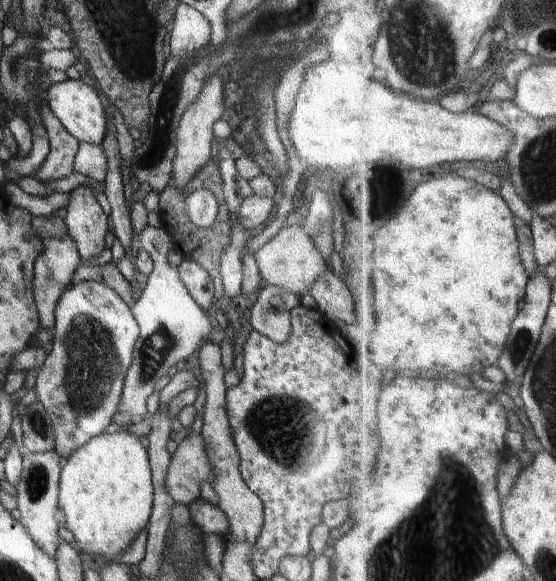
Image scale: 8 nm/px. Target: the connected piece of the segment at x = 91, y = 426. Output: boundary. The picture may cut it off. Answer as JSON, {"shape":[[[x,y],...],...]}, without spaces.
{"shape":[[[80,281],[65,289],[54,311],[55,325],[52,350],[45,357],[42,369],[36,375],[35,393],[52,419],[52,429],[56,435],[54,450],[63,460],[79,447],[99,436],[118,411],[122,389],[134,355],[134,345],[138,341],[140,328],[131,312],[131,307],[116,295],[104,282]]]}

